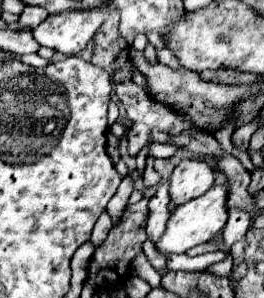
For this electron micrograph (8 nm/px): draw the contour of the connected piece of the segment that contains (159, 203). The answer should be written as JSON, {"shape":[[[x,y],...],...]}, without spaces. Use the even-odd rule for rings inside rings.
{"shape":[[[169,180],[157,186],[155,196],[149,202],[149,220],[147,220],[147,236],[151,238],[153,244],[159,242],[167,228],[167,218],[169,218]]]}

